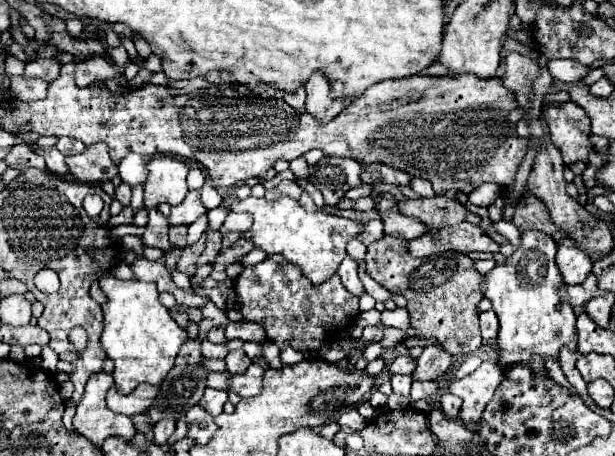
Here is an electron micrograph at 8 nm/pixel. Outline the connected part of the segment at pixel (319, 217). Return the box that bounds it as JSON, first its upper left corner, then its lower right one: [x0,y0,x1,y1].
[231,197,363,285]

